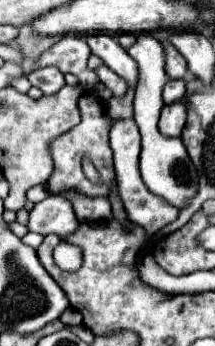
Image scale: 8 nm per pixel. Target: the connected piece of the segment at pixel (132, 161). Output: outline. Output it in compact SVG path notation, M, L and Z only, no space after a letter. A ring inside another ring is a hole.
M116 120L112 130L110 130L110 148L114 150L114 172L116 172L116 182L118 182L118 192L124 202L126 214L130 222L142 226L148 234L156 234L160 228L166 224L174 222L178 218L178 212L174 206L166 204L162 198L150 194L150 190L144 186L140 172L138 172L138 154L140 154L140 132L136 122L130 120Z

